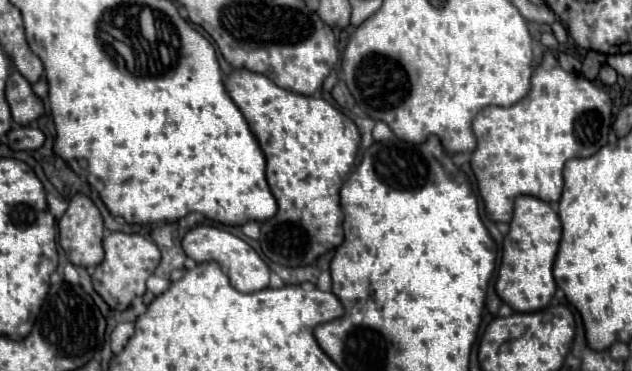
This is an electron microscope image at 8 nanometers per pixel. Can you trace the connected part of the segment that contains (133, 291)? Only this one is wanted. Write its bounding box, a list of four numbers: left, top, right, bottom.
[91,232,161,310]

